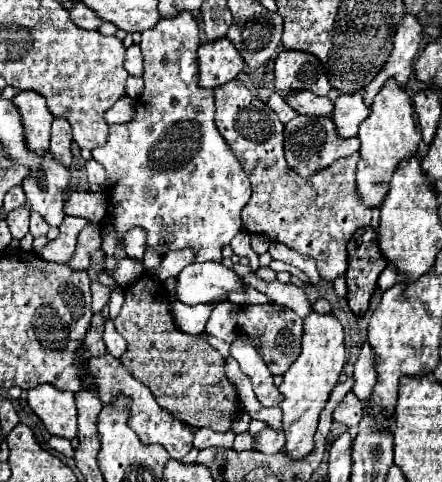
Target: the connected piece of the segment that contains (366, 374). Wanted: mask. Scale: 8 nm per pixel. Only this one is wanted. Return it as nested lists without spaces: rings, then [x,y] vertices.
[[[368,342],[362,344],[358,362],[354,364],[354,380],[356,384],[352,392],[360,398],[362,404],[370,404],[372,390],[378,382],[378,374],[376,374],[376,354],[372,354],[372,346],[368,346]]]

